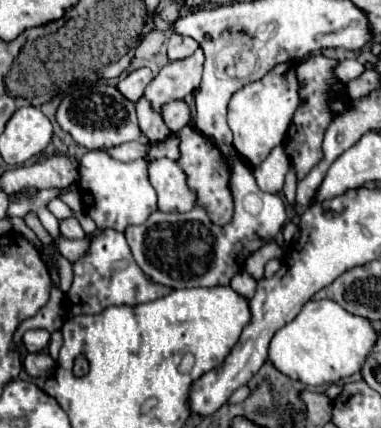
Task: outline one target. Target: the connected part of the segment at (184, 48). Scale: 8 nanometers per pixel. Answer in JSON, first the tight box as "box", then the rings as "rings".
{"box":[169,34,199,60],"rings":[[[173,34],[169,40],[169,60],[183,60],[183,58],[191,56],[197,48],[199,48],[199,44],[193,38]]]}

